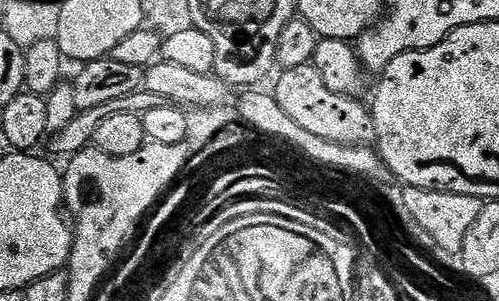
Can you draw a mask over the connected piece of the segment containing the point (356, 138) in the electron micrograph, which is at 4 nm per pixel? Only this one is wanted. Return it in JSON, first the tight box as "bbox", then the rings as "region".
{"bbox":[272,63,374,146],"region":[[[311,63],[304,67],[292,67],[291,69],[283,69],[277,74],[278,82],[272,88],[272,94],[278,101],[281,110],[288,115],[293,122],[298,123],[300,127],[318,135],[322,139],[330,140],[332,143],[342,145],[365,146],[367,143],[374,141],[374,114],[369,108],[366,109],[358,102],[357,96],[345,97],[336,91],[332,91],[326,84],[324,79],[320,79],[320,71],[316,71],[316,67]]]}

